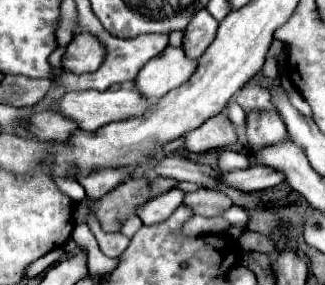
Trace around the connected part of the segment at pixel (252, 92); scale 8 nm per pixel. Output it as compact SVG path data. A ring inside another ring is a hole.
M247 82L247 86L243 86L233 96L233 100L245 112L251 112L251 110L275 110L275 106L271 104L271 96L267 94L267 90L261 88L259 84L255 84L255 82Z

